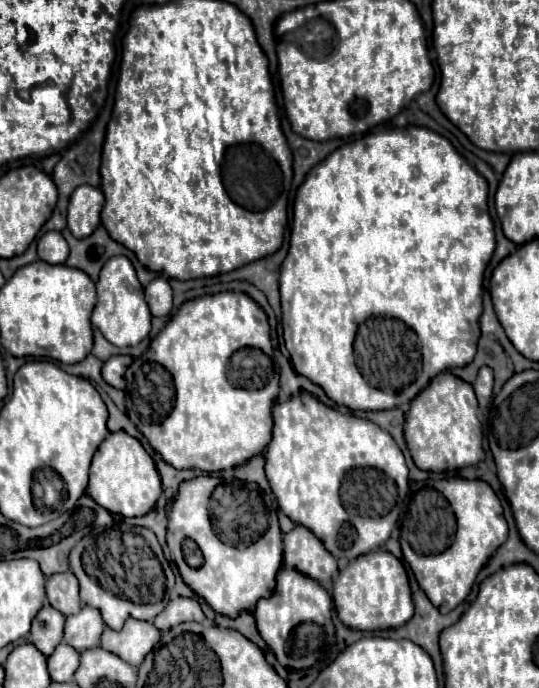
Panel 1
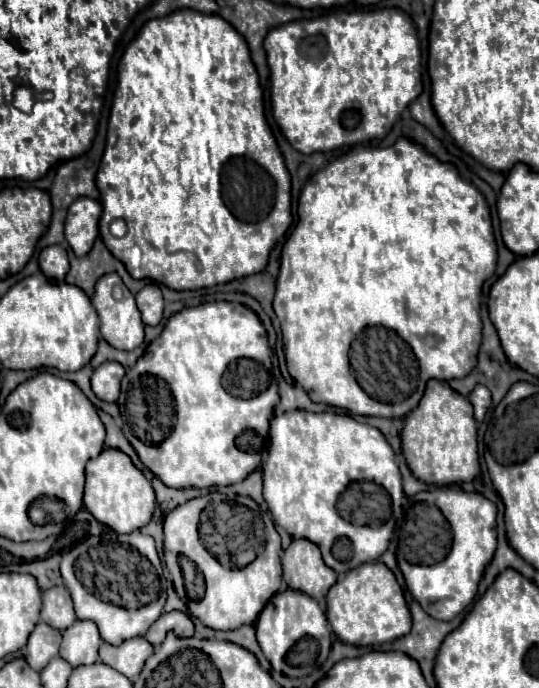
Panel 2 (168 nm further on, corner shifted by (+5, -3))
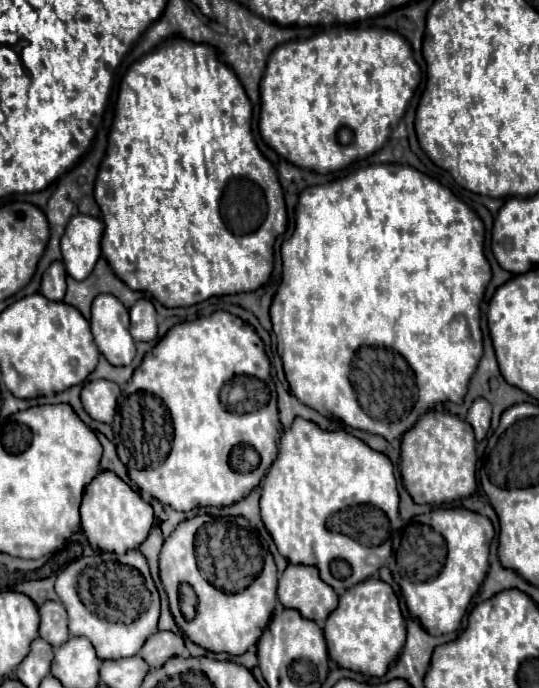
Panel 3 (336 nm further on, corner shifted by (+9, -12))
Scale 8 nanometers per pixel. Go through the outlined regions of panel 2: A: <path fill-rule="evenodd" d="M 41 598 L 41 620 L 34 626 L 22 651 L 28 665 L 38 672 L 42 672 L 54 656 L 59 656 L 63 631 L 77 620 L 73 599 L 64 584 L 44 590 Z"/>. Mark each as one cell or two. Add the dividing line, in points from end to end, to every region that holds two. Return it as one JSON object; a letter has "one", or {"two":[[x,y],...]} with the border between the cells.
{"A":{"two":[[40,620],[47,622],[62,632]]}}

